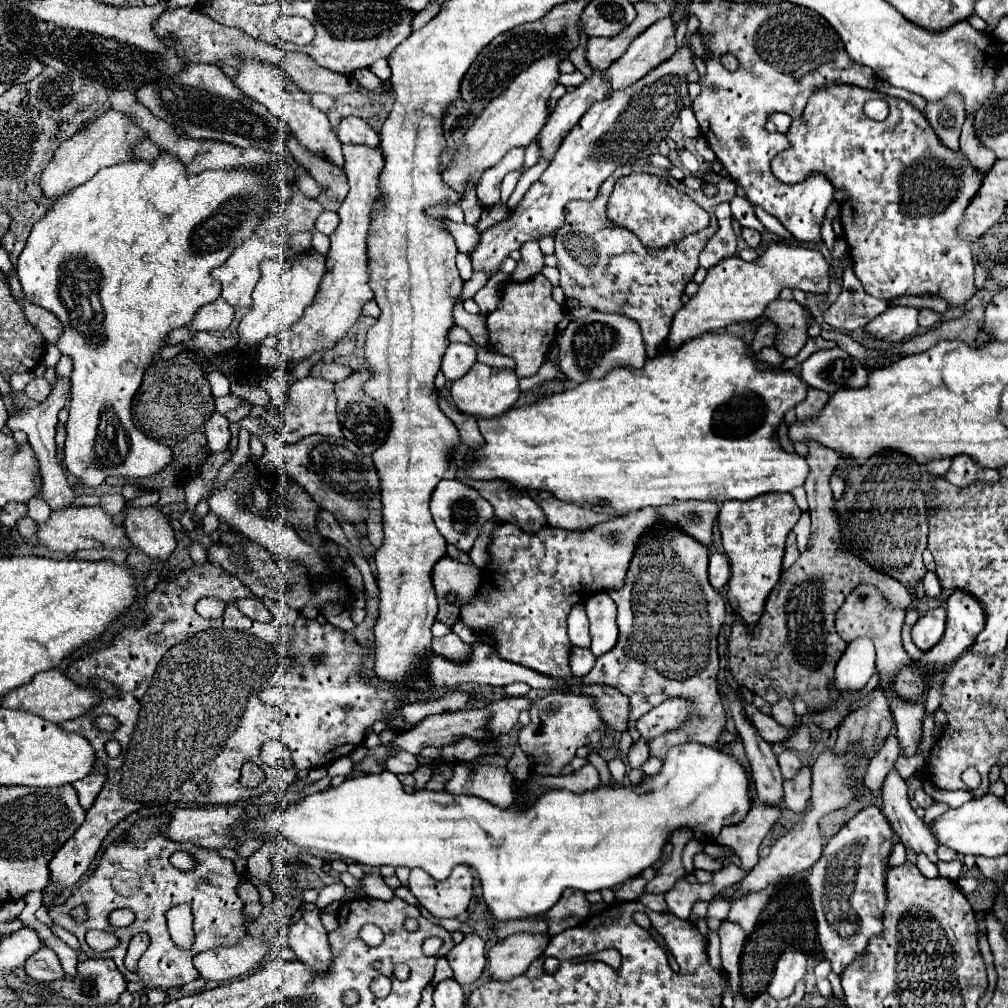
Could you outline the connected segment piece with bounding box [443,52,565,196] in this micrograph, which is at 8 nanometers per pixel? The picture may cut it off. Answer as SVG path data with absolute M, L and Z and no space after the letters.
M565 52L549 54L541 60L535 60L529 68L519 72L519 76L509 84L509 88L491 100L491 104L483 110L483 114L473 122L473 126L463 136L463 144L459 148L459 158L443 172L445 182L463 196L465 182L473 180L477 184L481 172L493 164L497 164L507 150L515 146L527 146L543 128L547 120L547 100L553 88L559 84L559 62L565 58Z

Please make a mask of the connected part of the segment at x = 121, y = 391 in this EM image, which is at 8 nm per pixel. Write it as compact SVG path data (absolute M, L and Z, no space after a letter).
M161 154L153 164L149 164L149 162L141 162L141 160L135 160L135 162L123 162L123 164L115 164L115 166L107 166L107 168L101 168L91 180L87 180L85 184L81 184L81 186L77 186L73 192L69 192L69 194L65 194L61 200L57 200L55 202L55 206L53 208L49 208L47 210L47 214L33 226L33 230L31 230L31 236L29 236L29 240L27 240L27 244L25 244L25 250L21 252L21 256L19 256L19 264L17 264L17 276L19 276L19 282L21 282L21 288L23 288L23 294L25 294L25 298L29 300L29 302L33 302L33 304L37 304L37 306L41 306L41 308L45 308L45 310L49 310L49 312L53 312L59 320L61 320L61 324L63 324L63 334L61 334L61 338L55 342L55 346L61 350L61 354L65 354L65 356L69 356L71 360L73 360L73 374L71 374L71 400L69 400L69 422L67 422L67 440L65 440L65 458L63 458L63 462L65 462L65 466L67 466L67 470L69 470L69 474L73 474L81 484L85 484L85 486L91 486L91 488L97 488L97 486L101 486L103 482L105 482L105 478L107 476L123 476L123 478L145 478L145 476L151 476L151 474L155 474L155 472L159 472L163 466L167 466L169 462L171 462L171 450L167 448L167 446L163 446L163 444L159 444L159 442L155 442L155 440L151 440L151 438L145 438L135 426L133 426L133 420L131 420L131 400L133 400L133 396L135 396L135 392L137 392L137 388L141 386L141 378L143 378L143 372L159 358L159 352L161 352L161 348L165 348L167 344L165 344L165 336L169 336L169 332L171 330L175 330L175 328L181 328L181 326L187 326L191 320L193 320L193 316L195 316L195 312L201 308L201 306L205 306L205 304L209 304L209 302L213 302L213 300L217 300L219 298L219 294L221 294L221 284L217 284L213 278L211 278L211 270L213 268L217 268L217 266L221 266L229 256L231 256L231 252L233 252L233 248L239 244L239 242L243 242L247 236L251 236L253 234L253 230L255 230L255 226L261 222L261 216L265 216L267 214L267 206L269 206L269 202L271 202L271 184L277 184L277 182L271 182L271 176L263 176L263 180L261 180L261 176L257 174L257 172L251 172L251 170L247 170L247 172L239 172L239 170L205 170L205 172L201 172L201 174L197 174L197 176L187 176L185 174L185 168L181 168L183 164L177 160L177 158L173 158L173 156L169 156L169 154Z

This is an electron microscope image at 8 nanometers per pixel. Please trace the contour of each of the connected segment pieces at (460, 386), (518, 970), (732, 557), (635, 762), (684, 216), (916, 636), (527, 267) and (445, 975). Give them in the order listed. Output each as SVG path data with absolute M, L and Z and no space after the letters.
M475 362L465 376L461 376L459 380L455 380L451 384L451 398L453 398L455 406L469 416L495 418L495 416L507 412L515 404L515 400L519 398L517 376L513 370L495 370L487 364Z
M511 934L497 942L487 956L489 980L507 982L513 976L527 972L529 964L543 954L549 944L549 934Z
M769 492L753 500L725 500L719 510L719 530L723 536L725 554L731 564L731 580L727 598L745 624L757 624L763 604L781 574L785 538L801 516L791 494Z
M643 740L635 742L635 744L631 746L627 758L629 758L629 766L631 766L631 768L639 768L639 770L641 770L641 766L643 766L643 764L647 762L647 758L649 758L647 742L643 742Z
M643 172L617 180L607 202L607 218L613 226L629 228L645 248L665 248L707 226L707 212L695 200L673 188L665 178Z
M943 608L927 610L925 616L921 616L911 630L911 638L913 638L915 646L925 652L931 650L943 638L945 618L947 618L947 612Z
M529 240L529 244L521 246L521 262L517 264L515 272L511 274L515 282L525 282L529 278L533 278L535 274L539 274L545 266L545 256L537 244L537 240Z
M441 956L438 959L438 962L435 967L434 978L431 981L431 984L435 987L439 982L450 979L453 977L453 971L449 966L447 958L445 956Z

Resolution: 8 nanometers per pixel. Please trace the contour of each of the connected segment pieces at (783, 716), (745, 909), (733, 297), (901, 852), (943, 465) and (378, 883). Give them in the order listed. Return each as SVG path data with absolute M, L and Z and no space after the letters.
M781 700L771 706L771 716L785 728L793 728L797 724L797 714L793 712L793 704L789 700Z
M773 886L765 888L763 892L755 892L755 894L745 894L741 898L737 898L733 904L731 904L731 910L729 910L729 916L727 920L729 922L737 922L745 932L751 932L755 922L757 922L757 916L759 912L765 908L769 896L773 894Z
M771 244L765 250L765 254L759 256L759 260L753 262L753 264L749 264L749 262L737 258L737 256L725 258L717 266L709 268L707 278L699 286L699 292L685 306L681 306L675 312L673 326L671 326L671 332L669 332L669 338L667 338L667 348L675 350L683 342L687 342L687 340L691 340L691 338L695 338L699 334L715 332L715 330L721 330L721 328L725 328L729 324L757 320L765 312L767 304L773 302L783 288L799 288L803 292L817 292L817 294L827 292L829 290L829 266L827 266L825 258L821 256L821 252L809 250L809 248L793 248L793 246L785 246L785 244Z
M898 842L893 846L888 866L889 868L900 866L901 864L904 864L906 861L906 848L901 842Z
M933 458L933 460L927 460L923 466L929 476L941 476L941 480L945 480L945 472L949 470L949 464L951 464L951 458Z
M369 874L369 876L365 876L365 878L361 880L361 884L363 884L365 894L371 896L371 898L379 898L379 900L385 900L385 902L393 898L393 890L383 882L381 876Z

